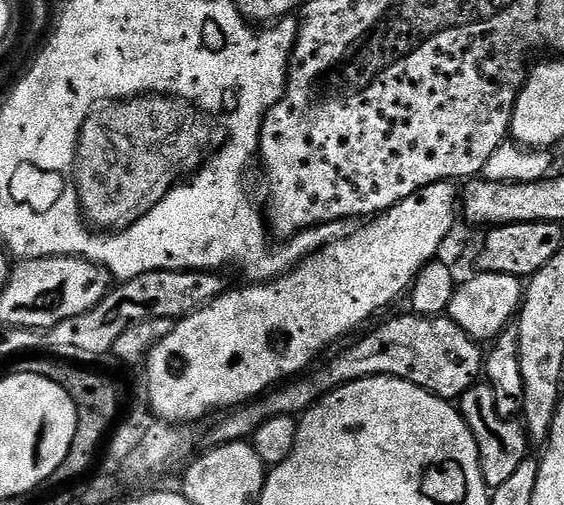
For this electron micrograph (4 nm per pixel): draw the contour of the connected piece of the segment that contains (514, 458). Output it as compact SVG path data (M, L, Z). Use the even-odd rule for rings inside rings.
M479 381L470 387L457 400L456 406L462 413L462 419L468 425L472 437L476 441L480 473L486 486L495 489L511 480L512 473L519 468L520 463L528 456L528 431L518 419L505 419L496 409L496 397L492 397L490 384Z

